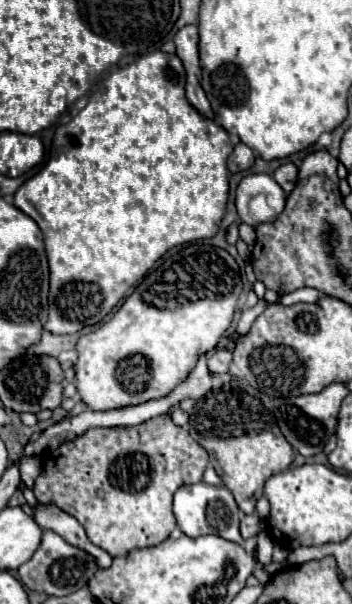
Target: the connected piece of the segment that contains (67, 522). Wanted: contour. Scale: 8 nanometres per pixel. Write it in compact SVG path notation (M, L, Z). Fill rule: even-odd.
M38 504L36 508L32 508L32 512L34 512L34 520L38 522L40 528L52 530L52 532L60 534L66 542L90 552L98 560L100 568L108 568L112 564L112 556L108 552L104 552L102 548L94 546L88 540L82 524L74 516L70 516L68 512L60 510L54 504Z

